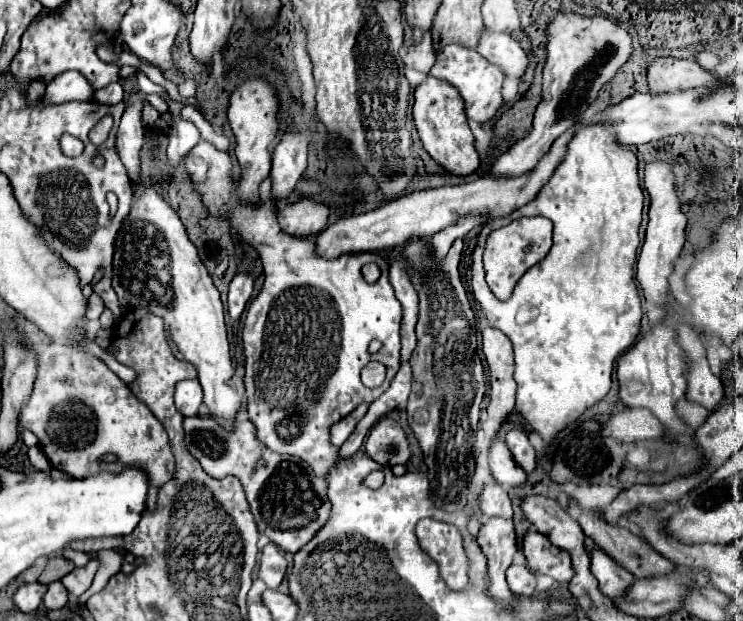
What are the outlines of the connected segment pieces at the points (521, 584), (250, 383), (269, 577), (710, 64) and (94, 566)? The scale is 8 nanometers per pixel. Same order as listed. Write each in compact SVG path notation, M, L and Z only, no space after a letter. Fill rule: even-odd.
M510 566L508 586L514 596L532 596L536 590L536 576L526 566Z
M200 140L184 158L184 166L186 166L186 172L190 174L190 180L194 182L194 190L198 192L198 196L202 198L206 210L210 216L214 216L216 220L220 222L226 222L228 228L230 228L230 234L232 238L238 238L242 244L248 244L252 246L260 260L262 260L262 266L264 266L264 286L260 290L260 294L252 300L250 308L248 308L248 314L246 314L246 322L244 322L244 336L242 336L242 344L244 344L244 356L246 356L246 376L244 376L244 384L246 384L246 398L248 398L248 416L252 420L252 424L256 426L256 432L258 432L258 438L274 452L280 452L280 454L294 454L306 462L310 462L310 466L314 468L316 474L326 474L330 470L330 466L334 464L334 454L338 452L338 448L334 448L330 444L330 426L338 420L342 420L344 416L348 416L356 406L360 404L372 404L380 394L384 394L392 382L392 378L396 376L398 368L400 368L400 320L402 320L402 310L400 310L400 302L396 300L394 296L394 290L392 290L392 284L388 282L388 262L378 254L378 252L358 252L358 254L342 254L338 258L324 258L318 250L316 250L316 244L314 240L308 240L308 238L298 238L298 236L290 236L290 234L284 234L280 224L278 224L278 208L274 202L268 202L268 200L260 200L260 202L242 202L236 194L236 188L234 188L234 176L232 176L232 158L228 152L222 152L218 150L214 144L206 142L206 140ZM366 262L376 262L382 270L382 276L378 282L374 284L368 284L364 278L362 278L362 272L360 268L366 264ZM372 340L380 340L382 342L382 348L376 352L376 354L368 354L368 344ZM370 360L382 360L384 366L386 366L386 380L382 386L378 388L366 388L362 382L360 382L360 370L370 362Z
M274 542L266 544L266 548L262 550L262 564L258 568L258 578L262 578L268 588L276 590L284 580L286 568L288 568L288 562L280 552L280 548Z
M700 50L700 52L696 52L694 58L696 58L696 60L700 62L700 66L706 68L706 70L710 70L710 68L714 68L714 66L718 64L718 58L716 58L712 52L708 52L708 50Z
M90 560L86 566L74 568L70 574L66 574L62 578L62 584L68 588L68 592L72 596L78 598L80 594L84 594L92 586L92 580L94 580L94 574L98 572L98 568L100 568L100 564L96 560Z

